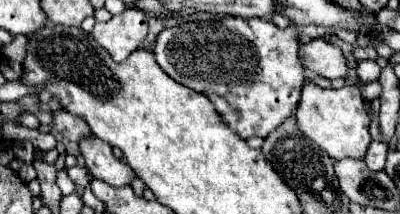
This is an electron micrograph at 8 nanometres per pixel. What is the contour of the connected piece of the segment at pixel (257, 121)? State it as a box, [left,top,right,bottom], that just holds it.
[154,16,306,140]

